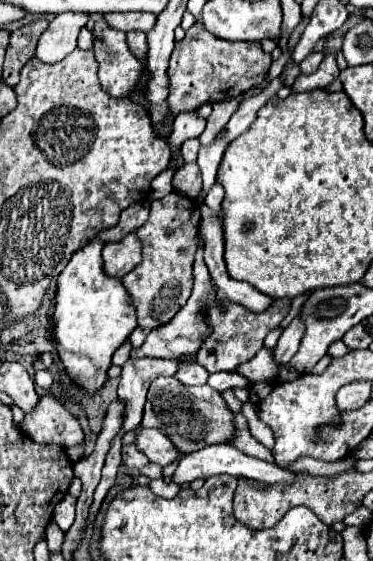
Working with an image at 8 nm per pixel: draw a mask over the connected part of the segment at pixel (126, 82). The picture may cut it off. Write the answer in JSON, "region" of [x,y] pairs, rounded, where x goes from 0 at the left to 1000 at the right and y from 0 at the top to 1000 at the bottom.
{"region":[[[273,32],[252,46],[252,96],[268,114],[268,150],[295,171],[349,171],[386,128],[381,111],[349,93],[332,57],[306,57],[273,43]]]}

